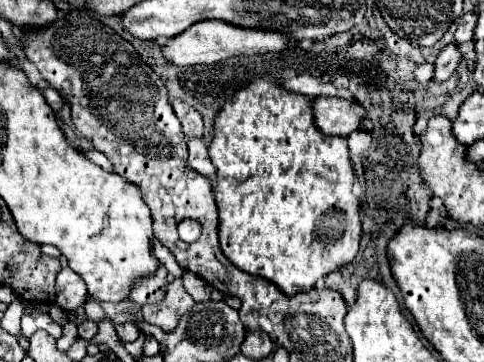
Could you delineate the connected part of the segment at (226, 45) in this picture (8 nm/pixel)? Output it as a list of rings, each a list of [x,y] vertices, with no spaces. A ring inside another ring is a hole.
[[[200,21],[198,25],[190,25],[186,33],[168,39],[162,47],[162,55],[166,61],[188,67],[188,65],[210,65],[238,55],[264,55],[278,53],[290,47],[290,37],[282,37],[282,33],[266,33],[264,29],[238,29],[238,25],[226,25],[226,21]]]

